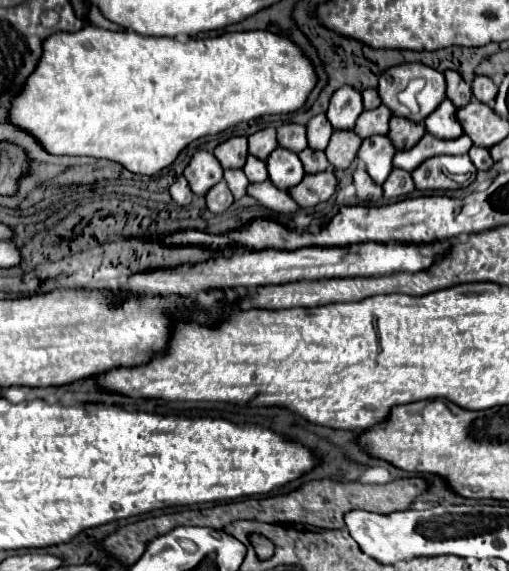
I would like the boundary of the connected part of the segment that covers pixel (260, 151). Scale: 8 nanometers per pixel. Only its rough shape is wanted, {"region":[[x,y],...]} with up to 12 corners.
{"region":[[275,128],[249,136],[249,154],[267,160],[277,148]]}

